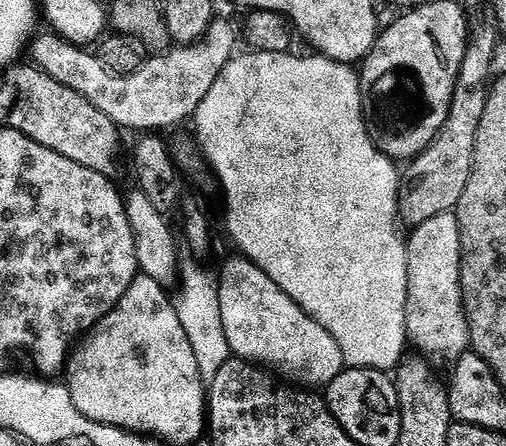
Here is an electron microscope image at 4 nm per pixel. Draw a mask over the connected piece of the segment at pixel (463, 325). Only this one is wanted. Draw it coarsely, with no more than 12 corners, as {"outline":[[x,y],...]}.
{"outline":[[454,212],[405,241],[406,338],[430,360],[470,348]]}

